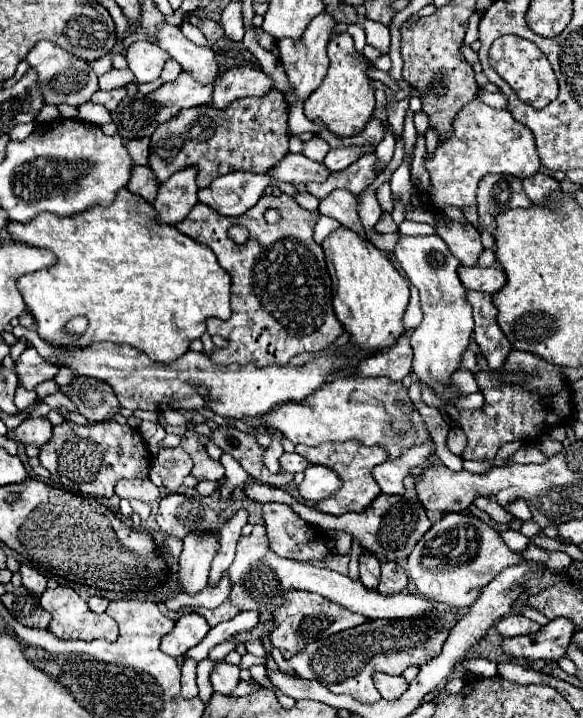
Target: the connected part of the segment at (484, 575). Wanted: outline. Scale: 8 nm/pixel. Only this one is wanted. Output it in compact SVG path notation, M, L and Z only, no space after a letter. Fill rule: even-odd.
M447 513L419 539L409 555L407 565L409 577L421 595L447 603L451 609L465 609L505 567L513 567L523 559L523 553L511 551L503 543L501 535L485 521L473 517L471 513Z

